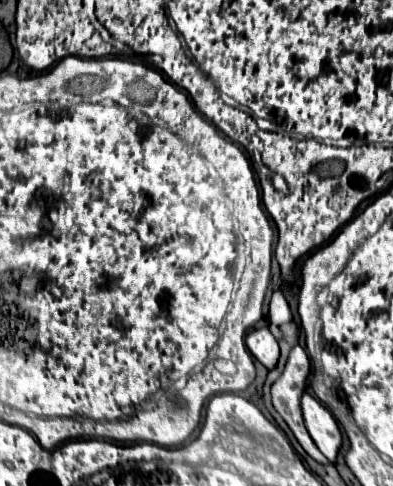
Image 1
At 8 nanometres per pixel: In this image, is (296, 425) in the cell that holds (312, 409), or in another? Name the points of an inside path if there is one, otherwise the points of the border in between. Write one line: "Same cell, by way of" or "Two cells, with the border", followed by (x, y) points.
Two cells, with the border (305, 391), (300, 400), (304, 424), (314, 444), (329, 460), (329, 463)

